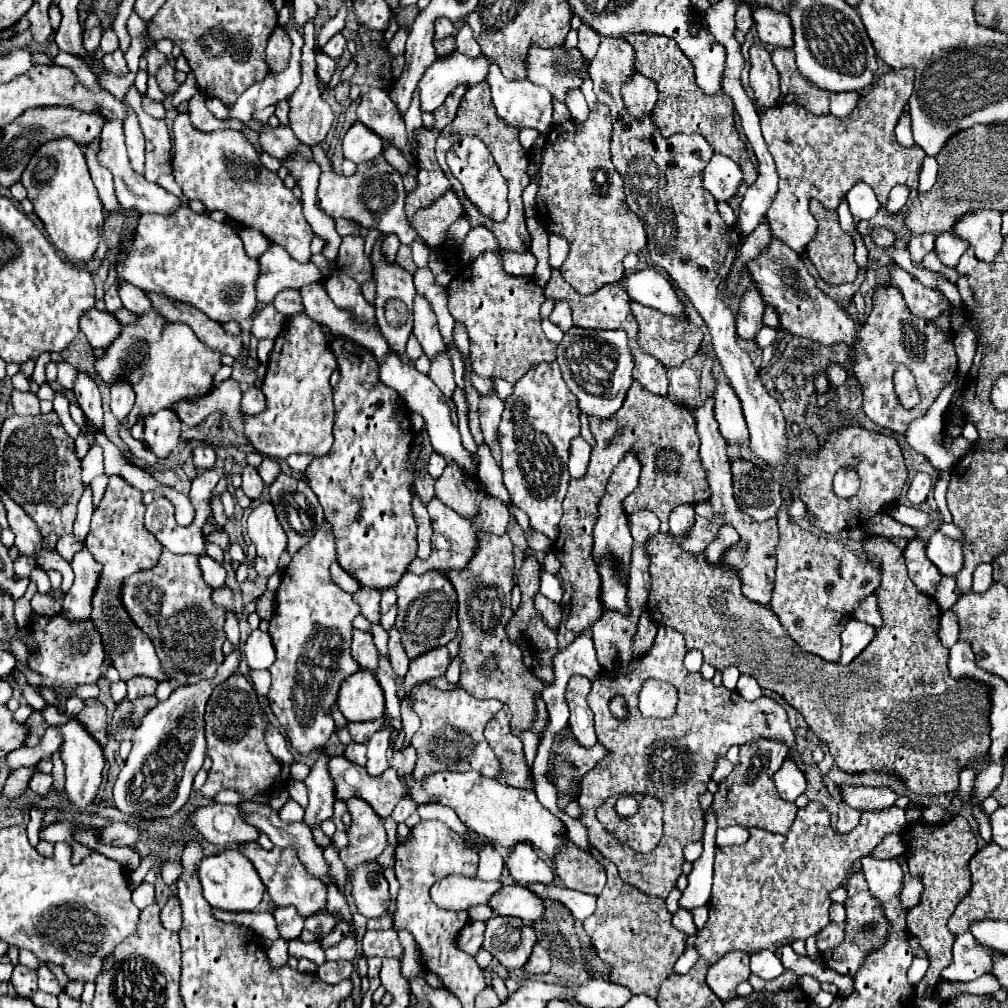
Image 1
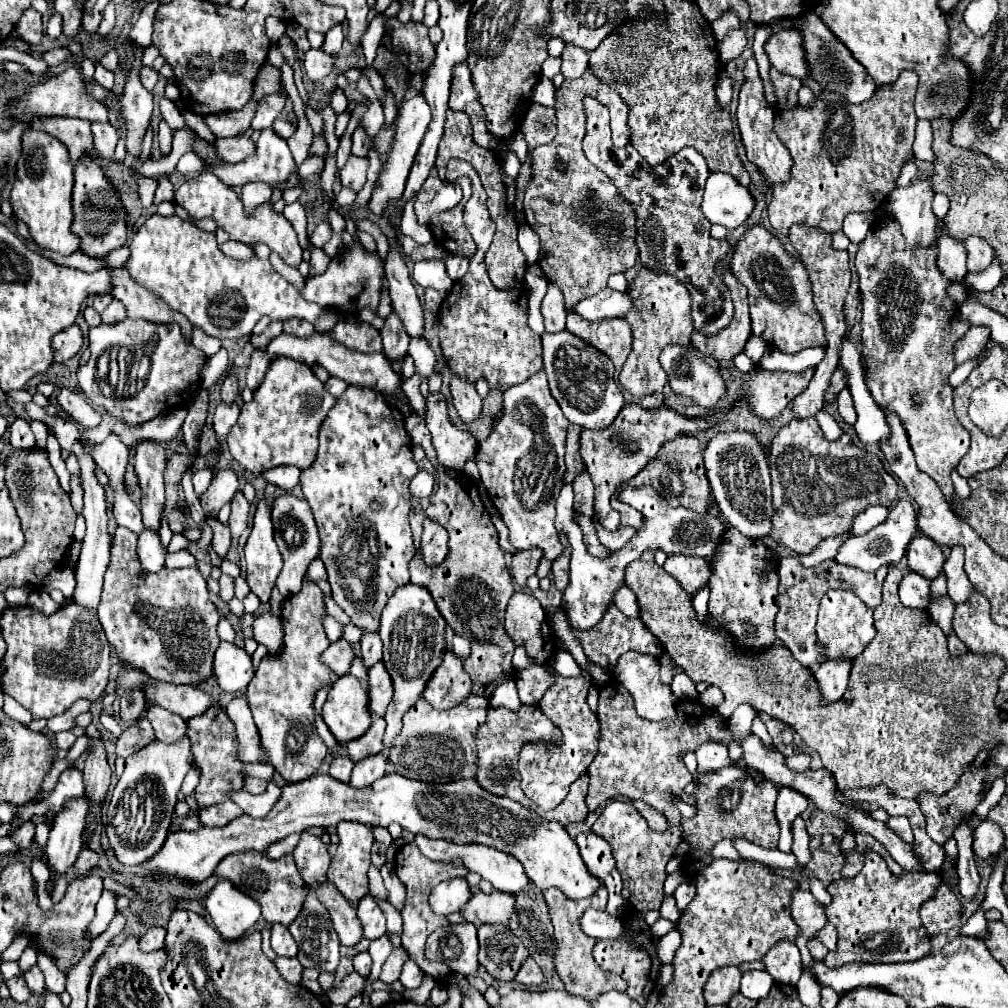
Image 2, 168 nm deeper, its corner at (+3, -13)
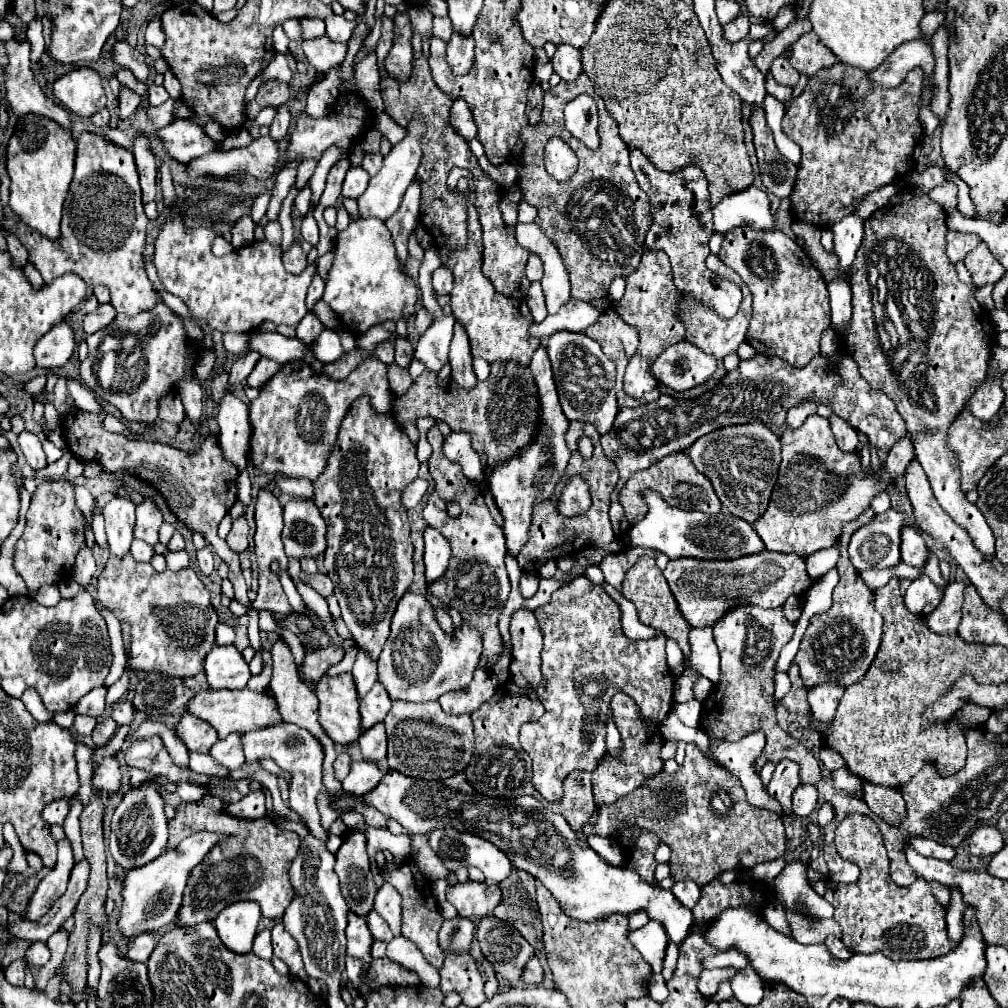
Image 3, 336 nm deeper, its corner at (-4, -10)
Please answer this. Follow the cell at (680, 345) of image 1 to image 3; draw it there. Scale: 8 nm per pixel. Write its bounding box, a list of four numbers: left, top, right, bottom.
[614,249,684,399]

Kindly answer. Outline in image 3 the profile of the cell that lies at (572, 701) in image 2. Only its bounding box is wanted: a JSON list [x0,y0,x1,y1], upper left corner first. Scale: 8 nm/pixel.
[520,577,674,803]

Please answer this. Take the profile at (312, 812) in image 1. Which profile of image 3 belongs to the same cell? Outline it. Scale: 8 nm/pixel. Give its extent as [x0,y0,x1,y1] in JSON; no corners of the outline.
[282,837,348,991]

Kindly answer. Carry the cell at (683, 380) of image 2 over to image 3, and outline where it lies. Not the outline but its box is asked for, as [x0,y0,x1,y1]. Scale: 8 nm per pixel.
[652,341,718,391]

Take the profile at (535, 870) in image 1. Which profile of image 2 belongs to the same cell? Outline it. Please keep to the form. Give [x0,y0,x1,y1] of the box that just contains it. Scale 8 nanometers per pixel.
[415,836,531,894]

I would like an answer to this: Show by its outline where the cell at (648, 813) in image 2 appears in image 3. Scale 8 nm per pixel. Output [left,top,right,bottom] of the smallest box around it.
[582,745,786,887]

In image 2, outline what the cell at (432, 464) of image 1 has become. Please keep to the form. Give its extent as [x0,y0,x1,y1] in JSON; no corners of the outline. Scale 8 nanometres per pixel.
[409,472,435,498]

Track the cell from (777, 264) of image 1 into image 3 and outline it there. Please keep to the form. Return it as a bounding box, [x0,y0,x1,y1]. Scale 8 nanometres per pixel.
[718,229,830,367]

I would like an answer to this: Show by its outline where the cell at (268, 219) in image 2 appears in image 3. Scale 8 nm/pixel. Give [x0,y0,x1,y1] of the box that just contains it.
[282,243,308,275]

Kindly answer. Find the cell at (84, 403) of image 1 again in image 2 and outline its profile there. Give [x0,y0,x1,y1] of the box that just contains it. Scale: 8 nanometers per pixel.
[73,442,111,610]

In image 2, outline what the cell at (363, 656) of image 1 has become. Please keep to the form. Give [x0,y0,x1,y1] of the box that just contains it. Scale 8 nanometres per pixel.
[321,640,355,676]

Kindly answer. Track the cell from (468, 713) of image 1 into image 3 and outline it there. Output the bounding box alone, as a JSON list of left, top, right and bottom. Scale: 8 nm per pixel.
[386,701,474,779]

